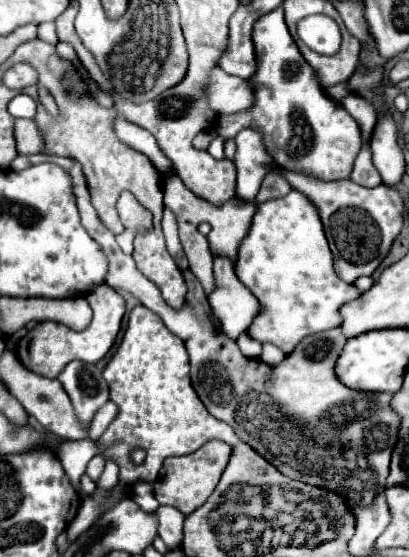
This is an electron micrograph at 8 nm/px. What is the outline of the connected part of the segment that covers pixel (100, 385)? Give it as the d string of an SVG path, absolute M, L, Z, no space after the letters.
M70 361L68 367L58 375L64 391L68 393L74 413L84 429L90 429L90 423L96 411L108 401L108 385L102 377L102 371L96 365L82 361Z

